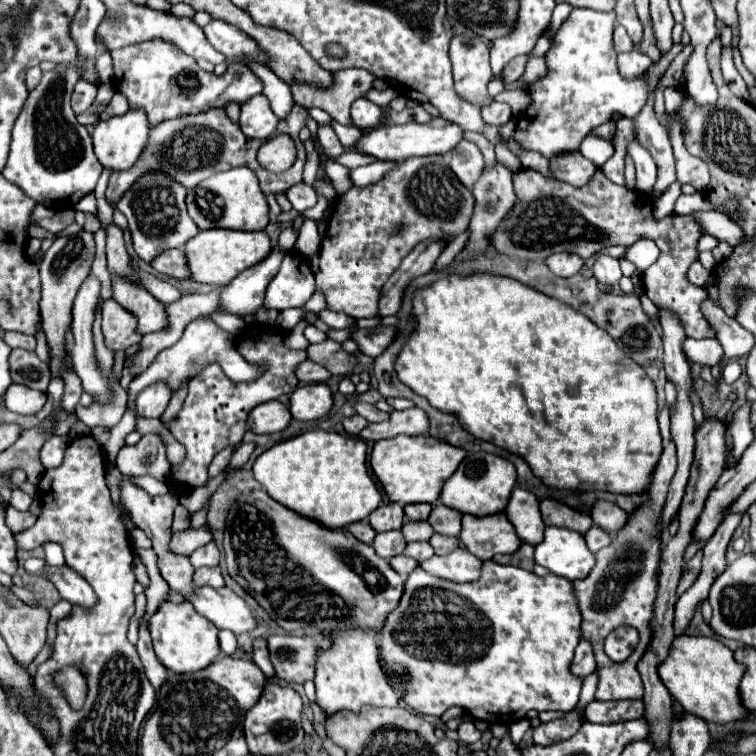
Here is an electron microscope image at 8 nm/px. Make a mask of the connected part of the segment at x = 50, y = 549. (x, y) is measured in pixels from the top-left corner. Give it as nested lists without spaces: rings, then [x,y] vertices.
[[[50,542],[44,545],[46,561],[50,566],[62,566],[65,559],[62,556],[63,550],[59,544]]]

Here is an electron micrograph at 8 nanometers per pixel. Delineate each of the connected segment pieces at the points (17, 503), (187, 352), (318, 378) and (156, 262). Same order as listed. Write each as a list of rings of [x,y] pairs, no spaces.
[[[12,490],[12,498],[10,498],[10,506],[14,506],[16,510],[28,510],[32,504],[32,498],[26,496],[20,490]]]
[[[196,318],[192,320],[182,338],[172,346],[172,348],[166,348],[162,350],[156,360],[148,366],[146,372],[142,372],[140,376],[136,376],[130,382],[128,389],[128,401],[127,409],[136,409],[135,400],[138,396],[138,392],[142,391],[142,388],[146,388],[148,384],[154,384],[158,380],[164,380],[168,382],[168,386],[172,390],[176,390],[180,386],[180,382],[184,382],[186,378],[194,378],[208,362],[220,362],[224,374],[232,380],[232,382],[252,382],[252,380],[258,380],[266,370],[268,366],[260,366],[260,364],[252,364],[248,360],[244,360],[236,350],[234,350],[234,342],[232,342],[232,336],[228,332],[222,330],[214,322],[210,322],[208,318]]]
[[[308,359],[304,364],[300,364],[300,368],[296,370],[296,376],[300,382],[312,384],[314,382],[327,382],[331,374],[324,366]]]
[[[180,248],[160,252],[152,260],[150,266],[160,274],[168,274],[168,276],[174,276],[174,278],[188,278],[188,266],[186,266],[186,260],[184,260],[184,250],[180,250]]]

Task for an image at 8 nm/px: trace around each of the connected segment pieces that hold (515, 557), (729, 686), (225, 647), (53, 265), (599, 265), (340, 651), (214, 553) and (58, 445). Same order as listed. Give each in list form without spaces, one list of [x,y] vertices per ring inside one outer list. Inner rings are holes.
[[[522,544],[518,548],[518,552],[514,554],[500,554],[500,556],[494,556],[492,558],[496,564],[512,564],[512,566],[518,566],[518,568],[524,568],[524,570],[532,570],[534,568],[534,546],[532,544]]]
[[[676,636],[666,660],[658,666],[662,684],[668,688],[672,698],[684,708],[684,712],[698,716],[706,722],[728,724],[744,720],[748,712],[740,708],[738,684],[744,674],[744,666],[738,664],[732,656],[732,650],[722,642],[704,636]]]
[[[220,630],[220,648],[227,656],[232,655],[237,648],[236,634],[228,630]]]
[[[80,230],[74,238],[56,238],[54,244],[48,248],[48,252],[42,256],[40,262],[40,278],[42,278],[42,296],[40,296],[40,314],[42,314],[42,326],[48,338],[48,344],[52,348],[52,370],[62,372],[66,370],[64,354],[66,354],[66,342],[64,334],[70,328],[72,320],[72,302],[76,298],[76,292],[80,290],[82,282],[90,274],[90,266],[94,260],[94,234],[88,230]]]
[[[598,256],[598,260],[596,260],[596,264],[594,264],[592,270],[594,270],[594,278],[602,286],[614,286],[622,278],[618,260],[610,258],[610,256]]]
[[[352,630],[352,632],[330,632],[332,648],[322,652],[316,660],[316,704],[326,716],[334,716],[340,710],[352,710],[358,714],[364,706],[392,708],[398,704],[396,690],[388,684],[386,674],[378,662],[378,646],[374,642],[372,630]]]
[[[208,542],[206,546],[200,546],[196,552],[190,554],[190,560],[192,560],[192,566],[194,568],[200,568],[200,566],[216,566],[218,560],[220,560],[220,552],[216,548],[216,542]]]
[[[52,436],[40,450],[40,460],[44,468],[56,468],[64,458],[64,448],[68,446],[68,436]]]

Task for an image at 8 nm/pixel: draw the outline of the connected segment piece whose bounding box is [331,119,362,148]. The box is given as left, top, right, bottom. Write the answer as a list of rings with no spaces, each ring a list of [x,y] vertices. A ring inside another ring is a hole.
[[[332,119],[332,124],[338,139],[345,148],[352,147],[361,137],[361,130],[354,126],[343,126]]]

